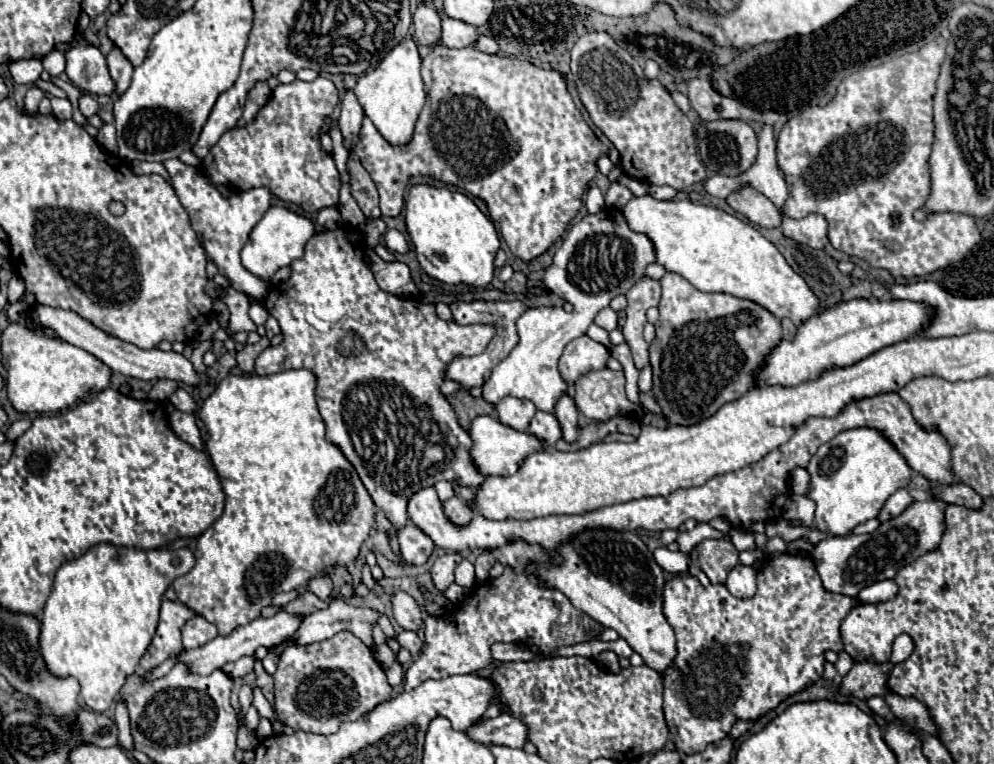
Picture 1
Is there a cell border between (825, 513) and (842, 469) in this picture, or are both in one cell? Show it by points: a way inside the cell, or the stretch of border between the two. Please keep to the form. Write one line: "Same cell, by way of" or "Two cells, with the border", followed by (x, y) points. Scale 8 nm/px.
Same cell, by way of (835, 493)

